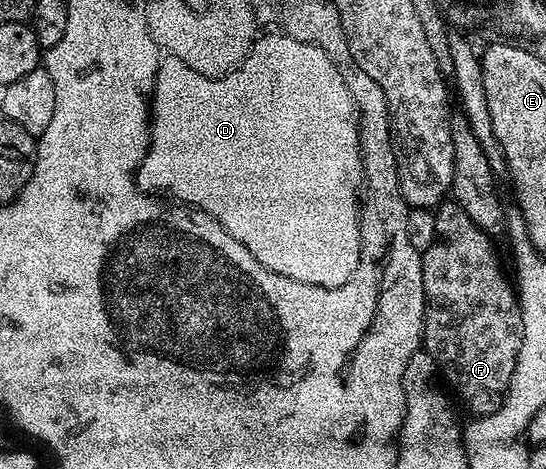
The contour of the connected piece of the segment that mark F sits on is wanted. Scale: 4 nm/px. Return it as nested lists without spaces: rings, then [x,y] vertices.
[[[443,200],[434,217],[434,242],[422,253],[424,275],[424,349],[438,362],[441,376],[458,392],[458,397],[471,409],[471,414],[481,415],[496,411],[502,404],[506,388],[516,371],[516,359],[522,346],[522,307],[518,304],[515,286],[506,278],[502,261],[494,250],[491,234],[485,233],[453,200]]]

